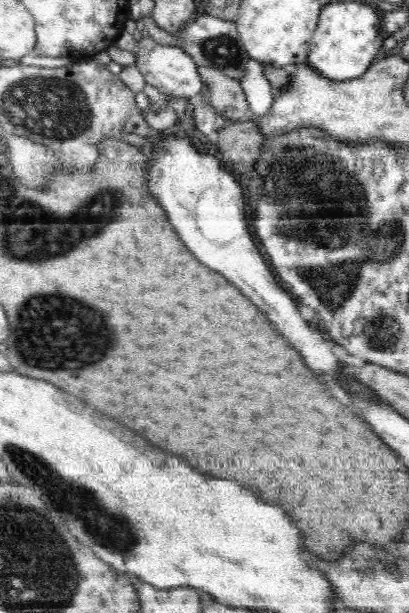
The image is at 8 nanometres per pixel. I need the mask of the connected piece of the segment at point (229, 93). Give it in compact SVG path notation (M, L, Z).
M198 66L198 75L211 94L211 104L228 121L239 121L248 111L248 102L241 83L219 69Z

